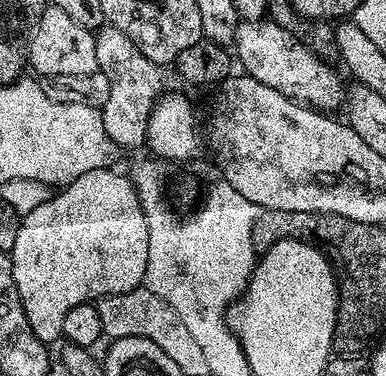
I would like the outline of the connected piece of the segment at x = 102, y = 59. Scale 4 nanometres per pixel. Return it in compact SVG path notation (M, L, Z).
M104 26L95 33L98 50L98 70L110 78L110 98L106 98L104 107L100 109L102 122L106 126L106 134L121 149L136 148L148 139L148 123L152 108L161 96L165 95L164 72L161 65L150 62L122 30Z

